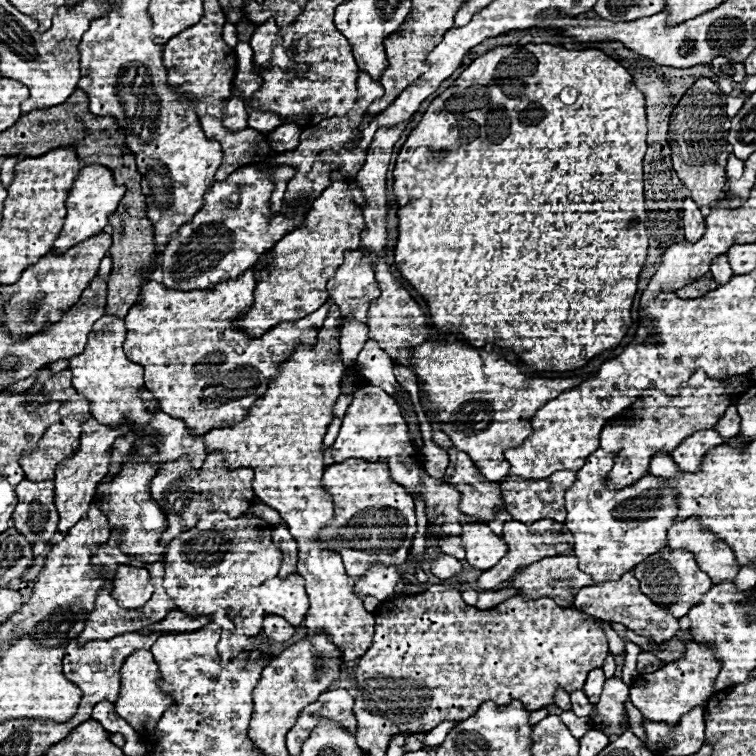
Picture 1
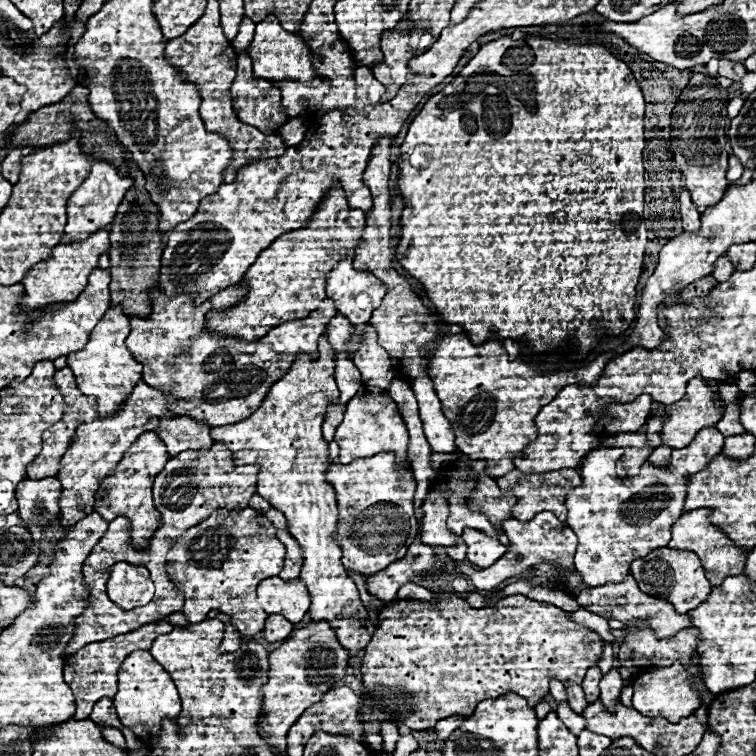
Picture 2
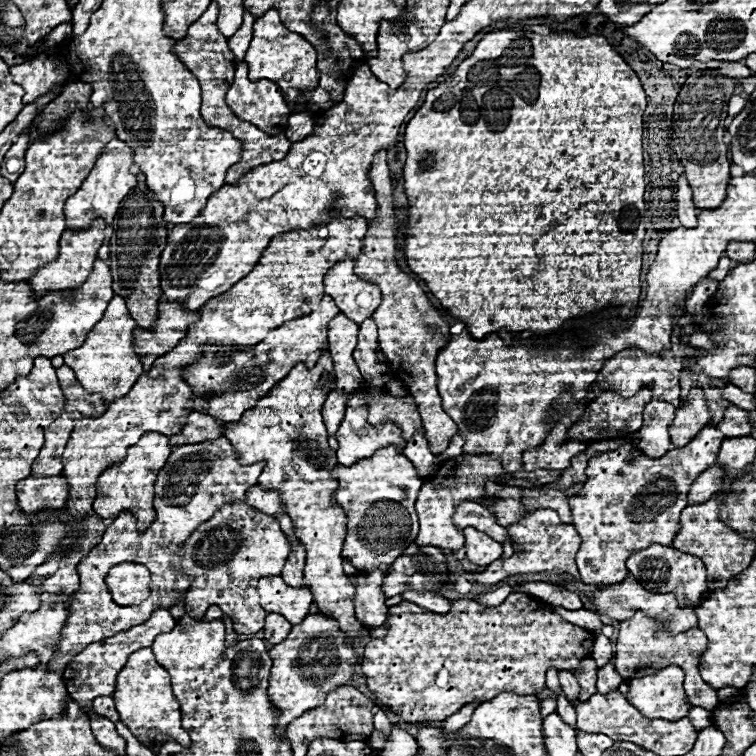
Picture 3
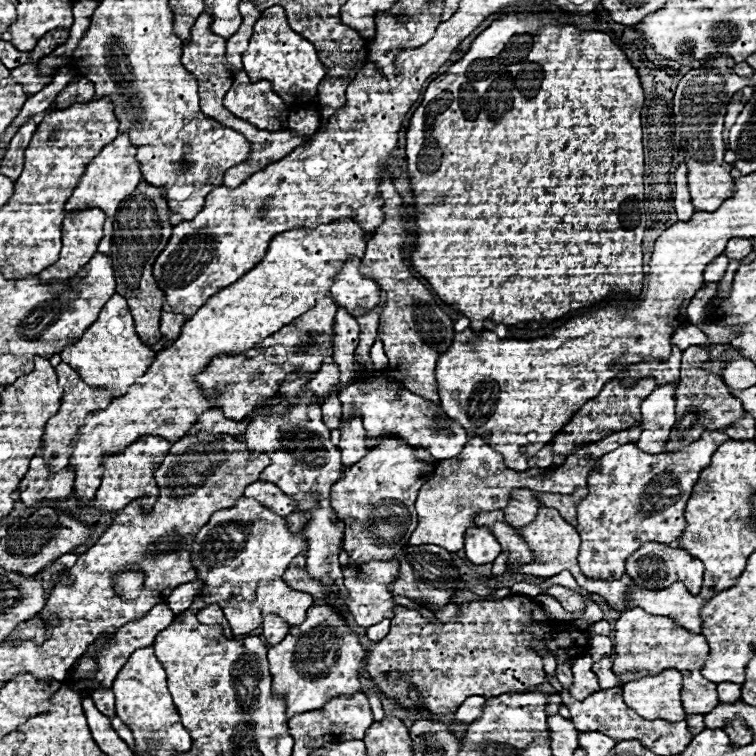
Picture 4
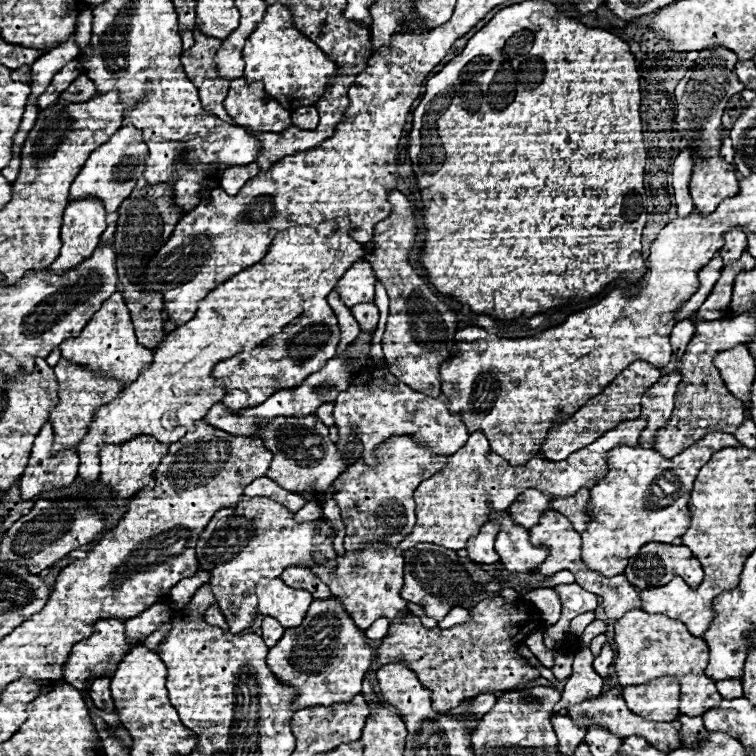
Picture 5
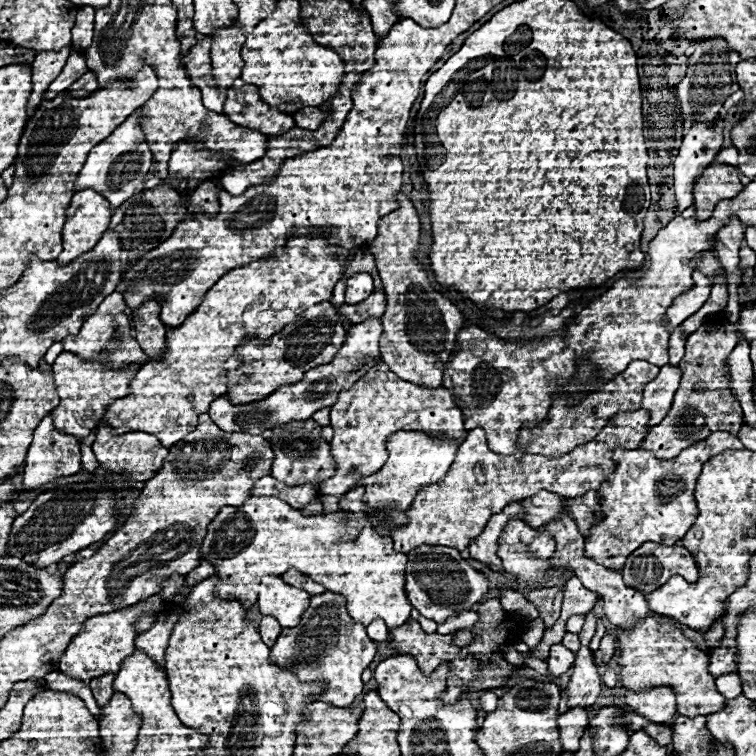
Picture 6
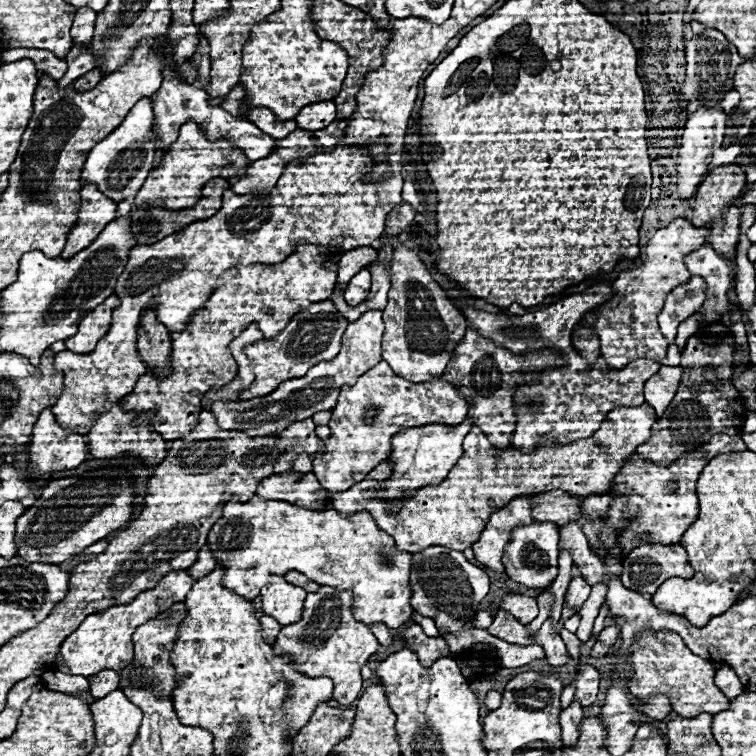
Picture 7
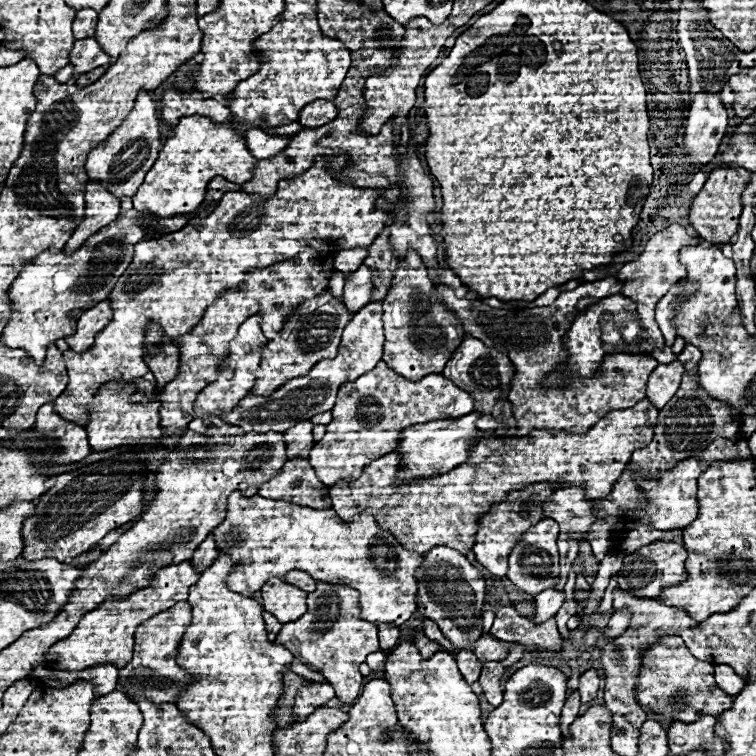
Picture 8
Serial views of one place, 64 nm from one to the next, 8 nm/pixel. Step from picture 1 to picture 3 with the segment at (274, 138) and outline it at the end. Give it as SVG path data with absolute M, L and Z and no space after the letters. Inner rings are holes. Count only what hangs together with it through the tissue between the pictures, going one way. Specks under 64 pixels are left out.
M296 112L296 114L290 114L290 120L288 120L288 126L286 126L286 136L292 140L292 142L300 142L304 140L308 134L314 132L314 116L310 112Z

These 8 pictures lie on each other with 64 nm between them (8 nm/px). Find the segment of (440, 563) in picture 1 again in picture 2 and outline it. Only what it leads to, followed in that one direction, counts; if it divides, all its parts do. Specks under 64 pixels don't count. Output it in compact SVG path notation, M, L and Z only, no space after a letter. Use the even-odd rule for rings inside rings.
M540 512L528 522L520 522L520 520L512 518L512 520L504 522L502 530L506 532L506 536L510 540L510 550L504 554L504 558L494 562L490 568L478 571L465 564L449 561L445 563L442 573L467 575L478 590L490 590L490 588L496 588L502 580L524 574L524 572L536 568L542 562L550 562L550 564L554 564L554 566L558 566L560 570L566 570L566 572L574 570L572 558L574 558L574 552L576 552L576 546L578 546L578 538L576 538L574 530L568 528L564 522L560 522L552 512Z

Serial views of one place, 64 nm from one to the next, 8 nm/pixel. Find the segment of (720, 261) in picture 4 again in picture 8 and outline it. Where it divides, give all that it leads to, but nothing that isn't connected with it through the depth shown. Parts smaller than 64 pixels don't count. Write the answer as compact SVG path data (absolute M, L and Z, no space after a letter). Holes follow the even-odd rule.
M680 284L672 286L672 290L656 306L656 322L658 322L660 330L662 330L666 346L672 346L674 340L676 340L676 332L672 330L672 302L676 302L676 298L678 298L680 292L682 292Z

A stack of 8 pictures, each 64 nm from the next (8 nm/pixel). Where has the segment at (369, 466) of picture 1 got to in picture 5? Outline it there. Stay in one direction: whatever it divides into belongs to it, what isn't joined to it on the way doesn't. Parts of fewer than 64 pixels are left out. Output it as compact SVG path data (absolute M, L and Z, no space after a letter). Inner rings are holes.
M392 436L378 450L380 466L376 470L364 464L352 464L344 470L344 474L334 482L336 494L334 500L340 506L342 520L346 524L346 550L364 548L364 542L386 542L392 548L400 542L400 538L412 530L414 526L414 490L422 480L436 476L448 464L448 456L434 454L430 448L418 444L412 436ZM396 500L396 502L390 502ZM362 528L366 530L360 530Z

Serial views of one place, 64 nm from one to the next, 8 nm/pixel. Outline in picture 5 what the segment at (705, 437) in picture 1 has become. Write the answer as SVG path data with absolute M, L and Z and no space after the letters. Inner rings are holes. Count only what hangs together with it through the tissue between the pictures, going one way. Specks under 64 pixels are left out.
M708 434L674 458L664 458L652 448L618 446L608 452L608 474L590 490L592 522L582 534L582 558L600 574L620 574L630 556L648 542L672 544L690 526L688 496L704 462L726 446L740 446L732 434Z

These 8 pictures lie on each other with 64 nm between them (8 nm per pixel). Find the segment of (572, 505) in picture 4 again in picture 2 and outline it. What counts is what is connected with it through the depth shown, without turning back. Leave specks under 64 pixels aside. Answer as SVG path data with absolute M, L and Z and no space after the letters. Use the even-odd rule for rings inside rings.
M508 472L502 478L496 478L498 486L502 490L512 490L514 496L518 498L516 510L514 510L514 518L520 520L528 520L532 518L532 514L538 514L540 510L552 510L558 520L566 520L568 510L564 504L564 498L568 492L564 492L562 486L542 486L535 488L530 482L518 482L514 484L514 472Z

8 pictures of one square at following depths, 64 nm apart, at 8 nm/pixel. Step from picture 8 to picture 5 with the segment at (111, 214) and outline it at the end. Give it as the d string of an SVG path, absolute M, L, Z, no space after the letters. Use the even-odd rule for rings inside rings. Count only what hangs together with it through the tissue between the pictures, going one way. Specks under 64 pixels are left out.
M98 198L72 200L66 206L62 222L62 250L50 264L50 270L62 274L80 264L98 246L102 232L106 230L106 210Z

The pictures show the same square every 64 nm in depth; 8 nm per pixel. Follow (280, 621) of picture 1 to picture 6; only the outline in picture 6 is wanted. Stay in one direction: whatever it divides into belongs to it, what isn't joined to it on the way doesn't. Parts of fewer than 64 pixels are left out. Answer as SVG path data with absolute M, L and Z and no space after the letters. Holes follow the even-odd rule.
M264 616L264 618L262 618L262 622L260 622L260 634L262 634L262 640L264 640L268 646L274 646L280 630L282 630L282 626L278 624L276 618L272 618L272 616Z

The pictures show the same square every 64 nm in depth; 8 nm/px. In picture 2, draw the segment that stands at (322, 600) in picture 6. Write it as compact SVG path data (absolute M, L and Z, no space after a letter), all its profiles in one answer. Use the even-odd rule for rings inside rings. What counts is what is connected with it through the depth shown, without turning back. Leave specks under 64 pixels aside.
M306 622L302 628L294 630L292 636L280 644L274 652L270 652L270 670L268 670L268 684L264 684L264 726L260 726L260 734L276 746L276 750L286 748L286 732L288 728L300 718L300 714L322 700L322 696L334 688L334 682L340 682L346 676L350 654L340 646L336 640L336 632L328 622Z

